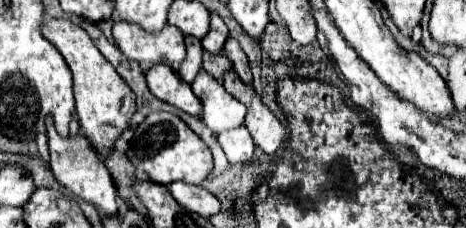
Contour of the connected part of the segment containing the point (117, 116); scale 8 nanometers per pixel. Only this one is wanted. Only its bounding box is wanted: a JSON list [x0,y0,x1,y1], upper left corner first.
[42,19,136,157]

